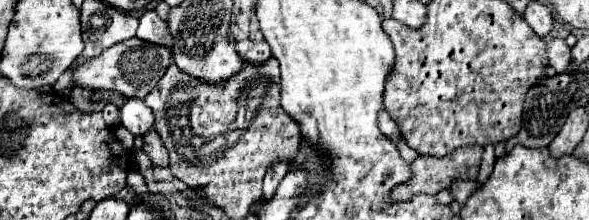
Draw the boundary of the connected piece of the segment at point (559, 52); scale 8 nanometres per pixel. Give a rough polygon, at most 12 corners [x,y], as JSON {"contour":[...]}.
{"contour":[[560,38],[548,42],[548,58],[558,74],[572,62],[570,48]]}

